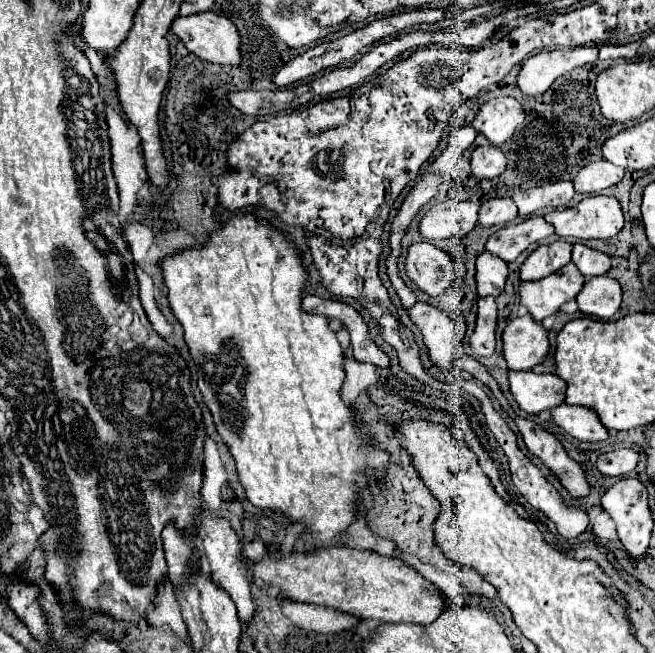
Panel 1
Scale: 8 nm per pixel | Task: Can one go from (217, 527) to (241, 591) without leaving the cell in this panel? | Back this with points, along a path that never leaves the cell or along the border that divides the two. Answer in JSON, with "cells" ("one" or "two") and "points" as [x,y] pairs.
{"cells":"one","points":[[223,567]]}

